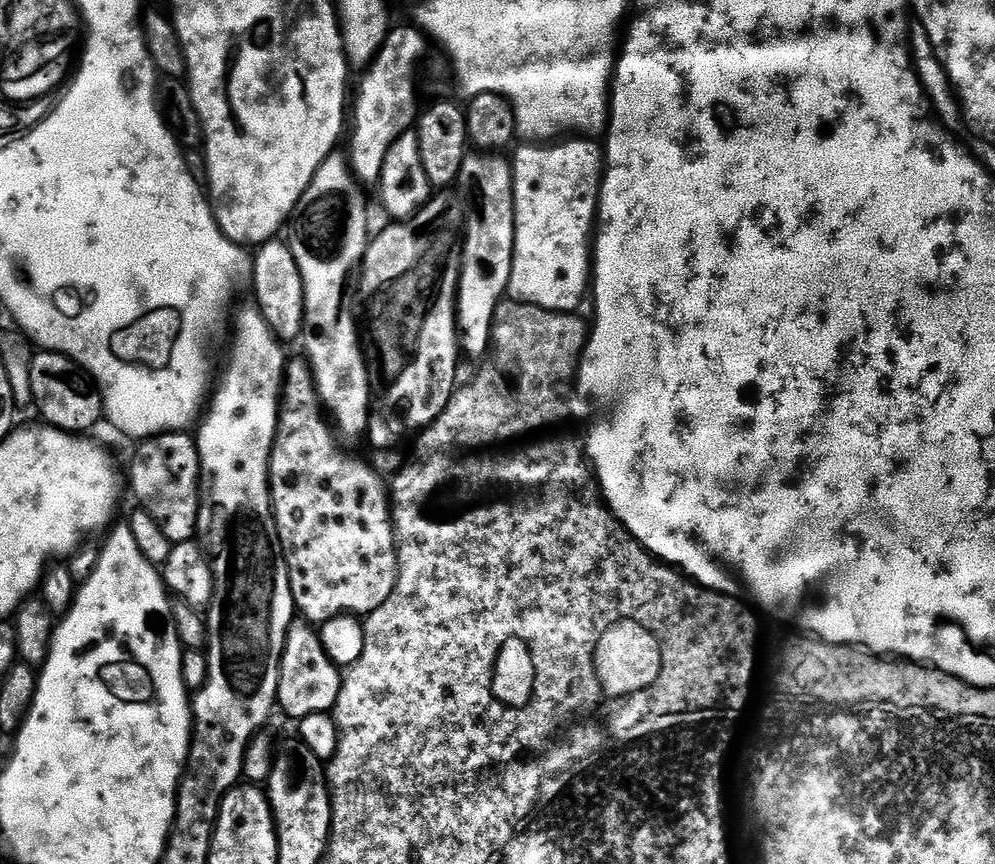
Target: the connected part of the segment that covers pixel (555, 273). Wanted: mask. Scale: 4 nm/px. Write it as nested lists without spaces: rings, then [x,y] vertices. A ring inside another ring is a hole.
[[[572,136],[563,140],[550,142],[548,146],[534,146],[528,142],[526,146],[520,147],[511,157],[512,165],[512,193],[515,198],[515,255],[512,256],[511,278],[508,283],[507,295],[524,303],[532,303],[543,308],[544,311],[577,311],[580,300],[587,295],[590,284],[590,271],[592,261],[592,233],[594,223],[598,214],[600,183],[603,180],[604,159],[601,145],[594,143],[590,138],[582,136]]]

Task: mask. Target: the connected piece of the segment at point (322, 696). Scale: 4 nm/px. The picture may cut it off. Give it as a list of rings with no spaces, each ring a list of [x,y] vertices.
[[[304,622],[293,623],[288,629],[284,657],[280,662],[280,681],[276,695],[279,711],[284,711],[292,722],[299,722],[310,714],[331,713],[338,702],[341,679],[341,669],[326,654],[317,629]]]

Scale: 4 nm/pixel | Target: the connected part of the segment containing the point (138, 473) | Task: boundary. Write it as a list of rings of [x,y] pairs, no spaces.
[[[187,431],[165,432],[141,443],[132,460],[132,492],[140,499],[139,507],[163,528],[169,540],[188,542],[196,535],[196,515],[199,512],[200,454],[195,439]]]

